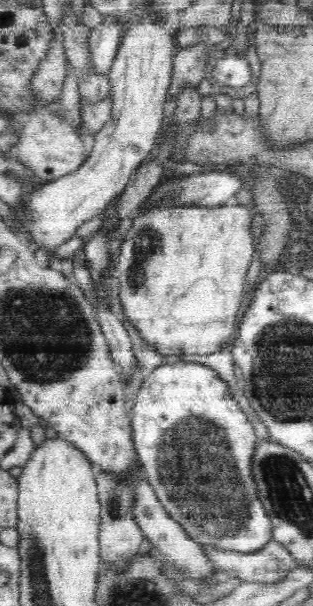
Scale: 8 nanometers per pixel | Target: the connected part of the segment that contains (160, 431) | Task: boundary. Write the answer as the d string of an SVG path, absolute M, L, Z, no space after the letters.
M183 361L168 362L163 367L156 368L150 375L143 378L143 384L138 389L136 403L130 409L133 427L133 443L137 450L139 462L145 471L147 481L153 487L158 502L163 506L166 514L182 527L190 539L198 543L202 549L226 551L240 554L250 554L261 551L273 538L273 522L265 511L264 505L258 498L258 487L253 475L253 454L259 442L255 436L254 428L250 425L245 412L240 405L233 401L228 386L218 378L212 370L200 364L185 363Z

